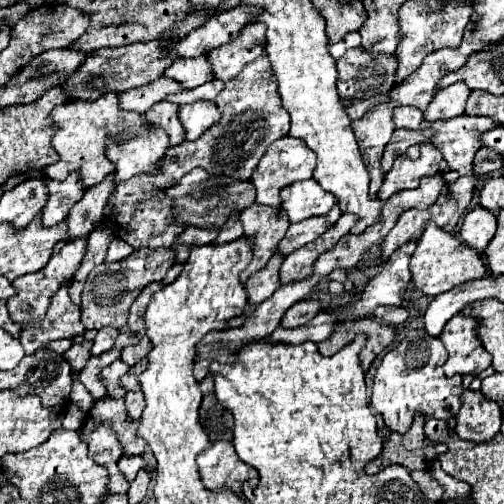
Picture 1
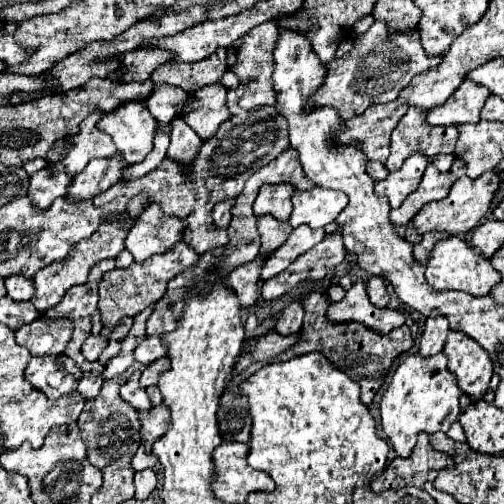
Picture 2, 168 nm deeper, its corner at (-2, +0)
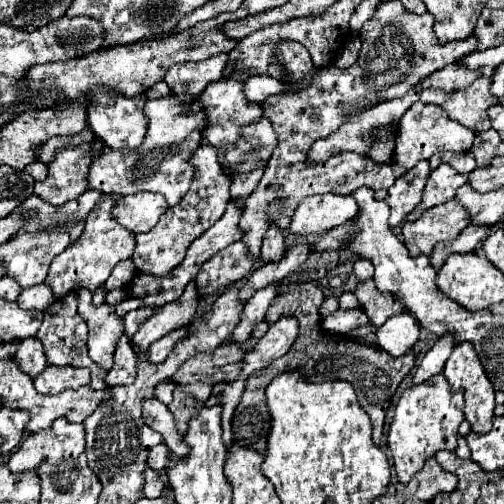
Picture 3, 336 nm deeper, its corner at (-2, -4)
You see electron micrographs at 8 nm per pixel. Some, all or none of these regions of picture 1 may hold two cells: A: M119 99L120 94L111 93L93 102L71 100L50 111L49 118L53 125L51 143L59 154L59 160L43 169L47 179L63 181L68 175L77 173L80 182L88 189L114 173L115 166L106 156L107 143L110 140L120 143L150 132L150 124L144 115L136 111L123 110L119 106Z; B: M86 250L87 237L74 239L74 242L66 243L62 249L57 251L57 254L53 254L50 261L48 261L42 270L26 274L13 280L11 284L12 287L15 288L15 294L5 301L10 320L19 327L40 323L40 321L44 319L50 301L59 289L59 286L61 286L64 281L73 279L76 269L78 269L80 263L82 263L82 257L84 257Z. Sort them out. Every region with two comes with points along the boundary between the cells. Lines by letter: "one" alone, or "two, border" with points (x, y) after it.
A: one
B: one

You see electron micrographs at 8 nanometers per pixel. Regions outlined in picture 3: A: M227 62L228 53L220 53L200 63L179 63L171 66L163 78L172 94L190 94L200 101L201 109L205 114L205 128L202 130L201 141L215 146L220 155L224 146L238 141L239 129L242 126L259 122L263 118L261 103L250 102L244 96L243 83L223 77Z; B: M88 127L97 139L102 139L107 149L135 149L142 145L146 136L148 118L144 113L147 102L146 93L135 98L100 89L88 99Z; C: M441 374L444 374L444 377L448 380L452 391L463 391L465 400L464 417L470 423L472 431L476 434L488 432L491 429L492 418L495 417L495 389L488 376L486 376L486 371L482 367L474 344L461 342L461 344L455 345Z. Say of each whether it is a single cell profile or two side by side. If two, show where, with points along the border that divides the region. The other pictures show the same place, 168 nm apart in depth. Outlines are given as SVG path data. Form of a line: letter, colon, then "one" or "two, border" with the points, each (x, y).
A: two, border (222, 76), (217, 81), (210, 83), (198, 97)
B: one
C: one

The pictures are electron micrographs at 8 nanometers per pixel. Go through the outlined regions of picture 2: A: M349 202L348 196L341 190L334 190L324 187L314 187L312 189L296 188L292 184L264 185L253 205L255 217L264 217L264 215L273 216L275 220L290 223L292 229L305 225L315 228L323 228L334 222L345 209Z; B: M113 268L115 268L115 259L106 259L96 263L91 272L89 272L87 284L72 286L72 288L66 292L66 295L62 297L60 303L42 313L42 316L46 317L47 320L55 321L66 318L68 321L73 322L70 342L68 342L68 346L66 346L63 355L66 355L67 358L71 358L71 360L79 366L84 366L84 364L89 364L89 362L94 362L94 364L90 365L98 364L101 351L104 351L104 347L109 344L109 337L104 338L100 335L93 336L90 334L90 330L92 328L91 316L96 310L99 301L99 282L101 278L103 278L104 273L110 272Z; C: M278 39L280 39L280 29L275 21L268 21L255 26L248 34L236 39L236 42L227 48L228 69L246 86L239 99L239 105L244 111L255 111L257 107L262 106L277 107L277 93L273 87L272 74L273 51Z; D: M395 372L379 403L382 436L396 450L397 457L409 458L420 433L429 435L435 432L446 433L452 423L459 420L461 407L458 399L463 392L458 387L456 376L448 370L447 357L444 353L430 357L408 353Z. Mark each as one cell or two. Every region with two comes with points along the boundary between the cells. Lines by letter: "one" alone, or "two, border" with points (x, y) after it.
A: two, border (296, 188), (290, 198), (292, 209), (289, 218), (286, 220)
B: two, border (90, 334), (80, 346), (80, 353), (86, 362)
C: one
D: one

